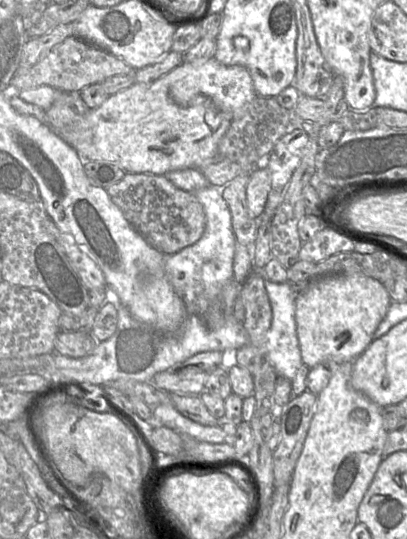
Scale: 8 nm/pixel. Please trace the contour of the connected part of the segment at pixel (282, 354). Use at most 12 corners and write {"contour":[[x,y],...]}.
{"contour":[[266,280],[264,361],[293,381],[302,362],[294,285]]}

